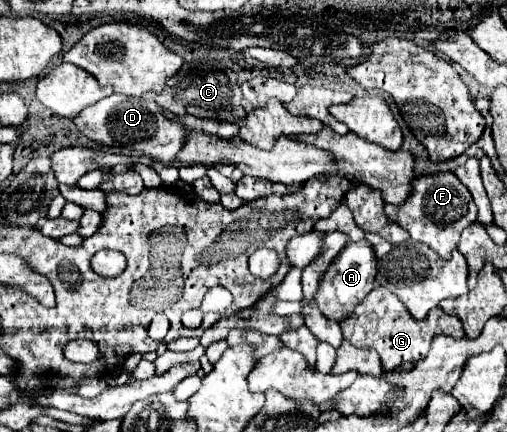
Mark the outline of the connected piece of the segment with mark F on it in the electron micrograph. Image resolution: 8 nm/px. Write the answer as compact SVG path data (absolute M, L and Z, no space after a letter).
M435 173L413 179L413 191L409 199L397 207L397 221L411 235L411 239L429 245L443 259L449 259L451 251L459 243L461 231L469 227L473 219L477 219L477 205L469 189L453 173Z

